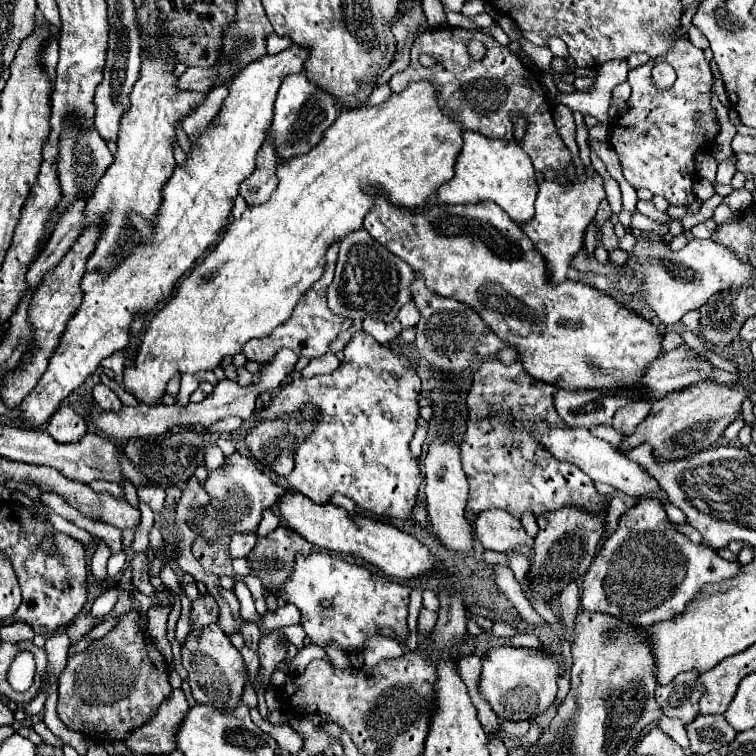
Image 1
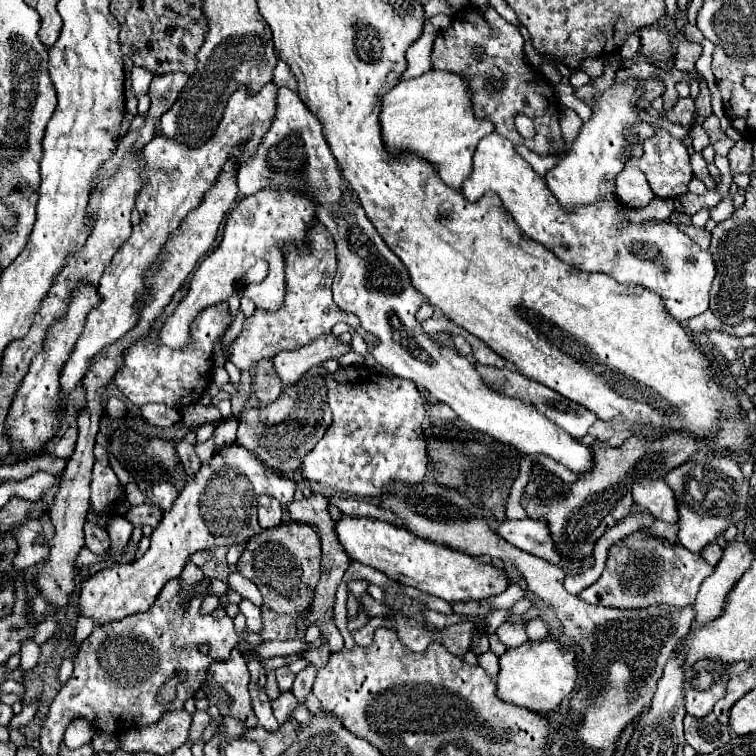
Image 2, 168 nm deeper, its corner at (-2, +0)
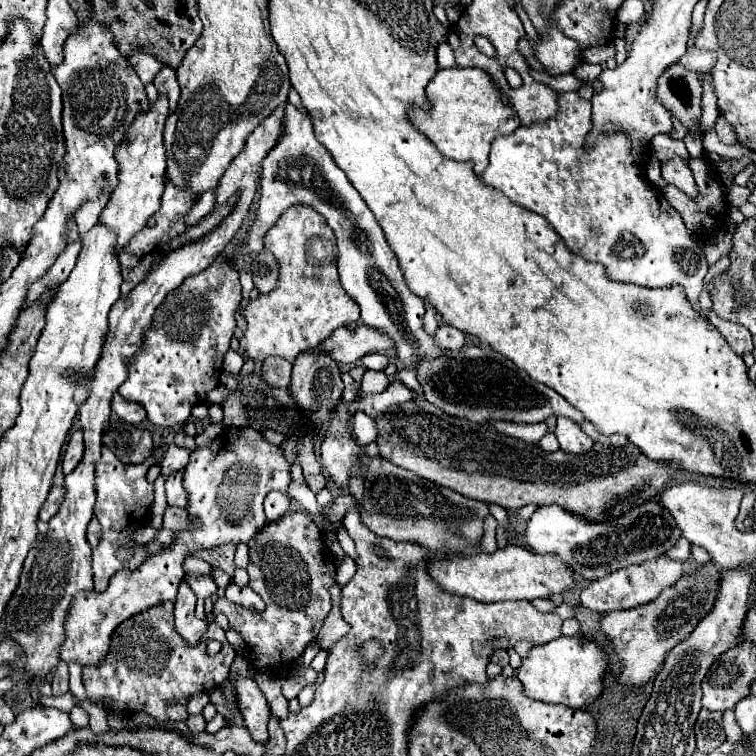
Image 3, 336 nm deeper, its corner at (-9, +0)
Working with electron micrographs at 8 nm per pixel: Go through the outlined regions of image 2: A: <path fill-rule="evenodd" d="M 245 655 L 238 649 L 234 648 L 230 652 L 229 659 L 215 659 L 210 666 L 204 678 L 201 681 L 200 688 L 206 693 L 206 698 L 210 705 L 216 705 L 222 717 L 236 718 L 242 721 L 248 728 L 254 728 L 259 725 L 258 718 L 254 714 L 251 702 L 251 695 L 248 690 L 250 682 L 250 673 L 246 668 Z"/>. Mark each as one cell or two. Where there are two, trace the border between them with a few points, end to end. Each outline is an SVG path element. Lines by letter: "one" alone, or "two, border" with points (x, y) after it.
A: one

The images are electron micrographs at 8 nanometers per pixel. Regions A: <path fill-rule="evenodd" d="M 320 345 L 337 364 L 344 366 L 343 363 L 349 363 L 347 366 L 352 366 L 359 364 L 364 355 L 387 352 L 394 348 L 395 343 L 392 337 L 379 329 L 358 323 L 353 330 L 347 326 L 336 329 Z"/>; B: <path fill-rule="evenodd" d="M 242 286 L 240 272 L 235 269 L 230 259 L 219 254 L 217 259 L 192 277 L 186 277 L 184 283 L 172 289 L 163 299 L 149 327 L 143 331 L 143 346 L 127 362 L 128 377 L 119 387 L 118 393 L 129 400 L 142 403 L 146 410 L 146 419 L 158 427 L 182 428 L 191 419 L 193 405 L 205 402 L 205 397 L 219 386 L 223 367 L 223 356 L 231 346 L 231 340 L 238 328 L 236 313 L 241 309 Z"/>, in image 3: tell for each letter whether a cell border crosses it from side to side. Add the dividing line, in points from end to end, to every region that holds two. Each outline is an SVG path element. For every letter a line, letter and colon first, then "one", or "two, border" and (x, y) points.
A: one
B: one

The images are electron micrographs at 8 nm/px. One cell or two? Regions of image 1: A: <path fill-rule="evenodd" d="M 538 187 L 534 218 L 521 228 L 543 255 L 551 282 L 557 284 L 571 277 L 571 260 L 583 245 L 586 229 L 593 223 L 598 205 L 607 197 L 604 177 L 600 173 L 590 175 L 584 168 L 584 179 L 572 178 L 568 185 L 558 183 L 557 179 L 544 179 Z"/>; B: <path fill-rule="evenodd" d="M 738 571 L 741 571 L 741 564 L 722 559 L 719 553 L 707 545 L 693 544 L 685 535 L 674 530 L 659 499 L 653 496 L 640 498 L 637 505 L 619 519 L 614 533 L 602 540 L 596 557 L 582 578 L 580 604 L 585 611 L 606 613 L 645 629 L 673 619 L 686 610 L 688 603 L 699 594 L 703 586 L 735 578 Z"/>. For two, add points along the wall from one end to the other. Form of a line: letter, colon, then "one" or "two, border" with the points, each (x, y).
A: one
B: one

